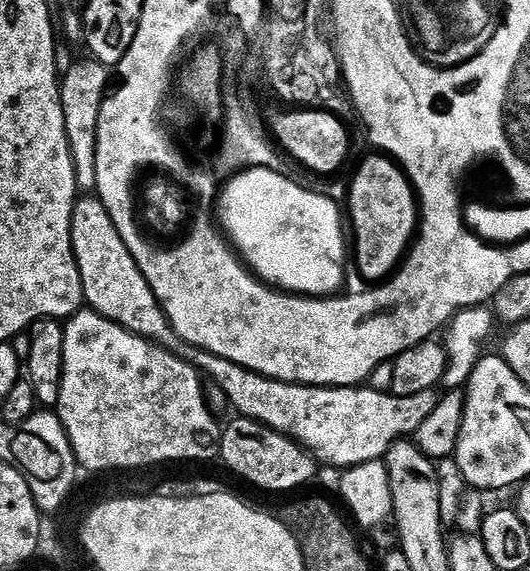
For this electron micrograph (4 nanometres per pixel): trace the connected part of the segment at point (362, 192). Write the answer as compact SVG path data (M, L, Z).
M370 154L352 182L346 210L354 230L353 234L351 228L353 243L356 242L356 266L370 284L378 284L395 273L409 251L420 224L420 208L407 173L405 176L403 169L384 154Z

